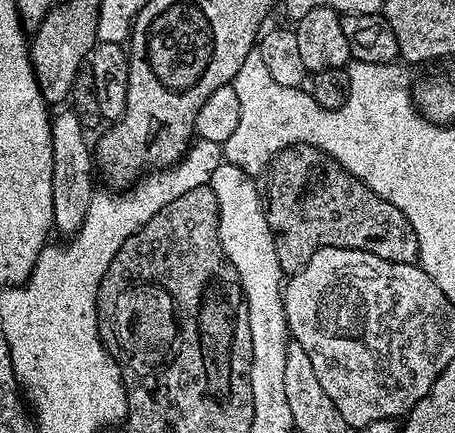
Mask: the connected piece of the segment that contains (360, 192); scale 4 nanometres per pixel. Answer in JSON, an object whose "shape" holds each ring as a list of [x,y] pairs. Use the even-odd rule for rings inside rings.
{"shape":[[[294,144],[285,150],[281,150],[271,159],[271,163],[268,164],[265,179],[267,179],[267,188],[265,184],[267,221],[271,227],[271,231],[275,234],[277,262],[281,266],[281,270],[284,274],[294,274],[301,271],[309,262],[309,258],[313,258],[313,254],[317,254],[317,250],[321,250],[322,248],[356,248],[362,252],[373,254],[377,258],[385,258],[394,264],[413,264],[418,261],[419,247],[417,246],[417,234],[413,234],[413,226],[409,222],[409,218],[405,218],[405,214],[401,214],[401,210],[397,210],[397,206],[393,206],[393,202],[389,202],[385,198],[373,194],[373,190],[369,190],[369,186],[365,186],[361,183],[352,172],[346,172],[345,169],[339,165],[337,160],[332,156],[325,155],[321,149],[314,148],[308,144]]]}

